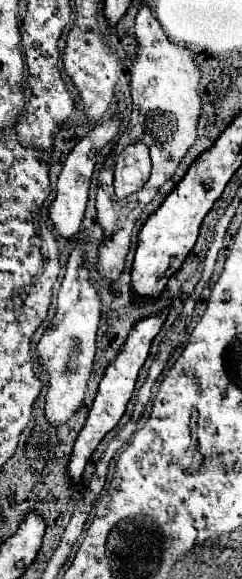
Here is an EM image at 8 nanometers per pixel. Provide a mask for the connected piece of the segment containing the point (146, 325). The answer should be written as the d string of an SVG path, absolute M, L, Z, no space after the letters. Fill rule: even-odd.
M167 309L161 311L159 315L153 315L153 317L149 317L149 319L139 321L139 323L131 329L131 333L129 333L129 337L127 337L127 343L125 343L125 347L121 349L121 353L117 355L117 359L107 367L107 371L105 371L105 375L103 375L103 379L101 379L101 383L99 383L95 401L93 401L93 405L91 405L91 409L89 409L85 427L83 427L83 431L79 433L79 437L77 437L75 445L73 445L71 461L69 461L69 465L67 465L67 469L69 469L67 473L69 473L69 479L71 479L73 485L79 483L81 473L83 473L83 469L85 469L85 463L89 461L89 457L91 457L91 453L95 451L95 447L99 445L99 441L101 441L101 439L119 423L119 419L123 417L125 405L127 405L127 401L129 401L131 395L133 395L139 369L143 367L143 363L145 363L145 359L147 359L149 345L151 345L153 337L159 333L159 329L161 329L165 317L167 317Z

